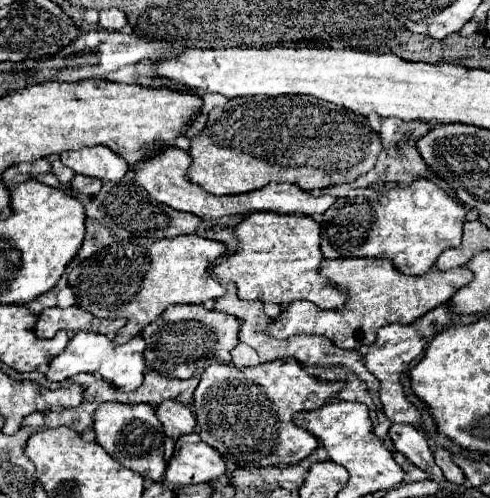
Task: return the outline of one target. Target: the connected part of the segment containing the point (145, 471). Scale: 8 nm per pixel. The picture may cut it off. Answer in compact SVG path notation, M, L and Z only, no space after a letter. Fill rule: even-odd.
M105 402L95 410L95 442L101 444L109 456L113 456L121 466L141 474L151 482L161 482L165 472L163 462L163 428L155 416L155 408L149 404L121 404Z

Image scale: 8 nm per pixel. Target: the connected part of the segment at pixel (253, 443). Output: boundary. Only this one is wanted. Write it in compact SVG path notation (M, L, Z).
M293 358L285 360L273 360L263 362L253 368L235 368L233 364L211 364L203 370L201 382L193 394L193 406L195 406L195 432L201 436L205 444L215 448L225 460L231 460L235 466L273 466L275 462L281 462L285 466L301 462L307 458L319 444L313 434L307 434L303 428L297 428L293 424L293 414L301 410L315 410L321 408L321 404L327 404L327 400L341 390L341 382L321 382L305 372L301 364Z

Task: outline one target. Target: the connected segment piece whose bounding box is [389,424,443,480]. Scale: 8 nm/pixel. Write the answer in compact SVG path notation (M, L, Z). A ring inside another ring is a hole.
M393 424L391 430L389 430L389 438L393 440L395 448L407 460L411 460L417 468L427 472L431 478L439 480L443 476L441 468L433 460L433 454L429 450L427 438L423 436L421 430L417 430L415 426L409 426L409 424Z

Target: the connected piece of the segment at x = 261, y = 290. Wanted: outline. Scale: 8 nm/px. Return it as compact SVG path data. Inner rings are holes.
M251 212L235 226L237 250L221 264L213 266L213 274L237 286L241 300L263 300L285 306L293 300L309 300L323 310L339 308L345 294L327 284L317 272L323 260L319 250L319 224L311 216L289 214L273 216L273 212Z

